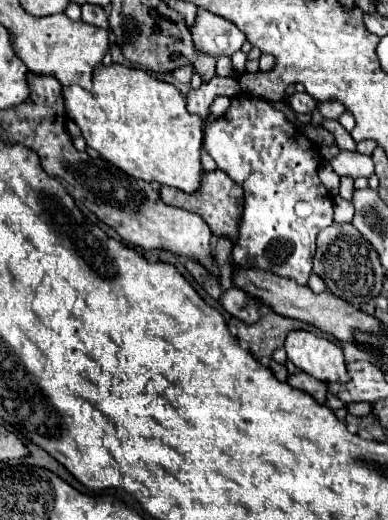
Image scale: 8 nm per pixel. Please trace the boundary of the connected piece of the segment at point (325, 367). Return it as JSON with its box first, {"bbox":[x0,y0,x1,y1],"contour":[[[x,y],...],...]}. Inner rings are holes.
{"bbox":[285,330,347,382],"contour":[[[295,330],[285,340],[287,358],[305,374],[321,382],[347,382],[343,350],[311,332]]]}

